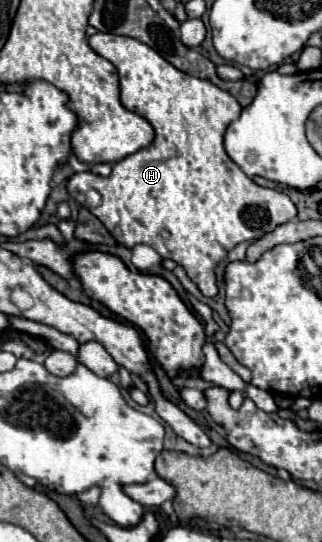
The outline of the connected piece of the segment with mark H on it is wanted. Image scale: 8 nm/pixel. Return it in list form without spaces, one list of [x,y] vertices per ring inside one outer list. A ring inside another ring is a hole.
[[[96,33],[90,37],[90,47],[118,69],[122,105],[128,111],[148,119],[156,131],[156,137],[148,147],[116,161],[108,177],[100,177],[94,173],[72,175],[68,181],[68,193],[80,205],[86,205],[84,193],[96,189],[102,197],[102,203],[88,209],[104,223],[104,227],[118,243],[126,247],[134,247],[140,243],[154,247],[162,259],[172,259],[182,265],[188,277],[206,297],[214,297],[218,293],[214,273],[216,265],[222,263],[238,243],[258,239],[270,233],[276,225],[294,219],[296,207],[286,193],[256,185],[224,151],[224,131],[242,111],[236,97],[206,79],[198,79],[178,71],[160,53],[138,39],[112,33]]]

